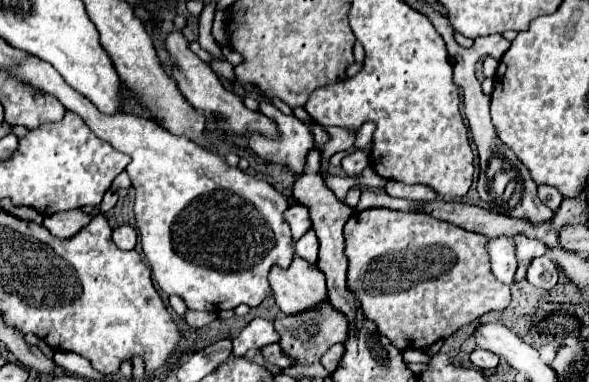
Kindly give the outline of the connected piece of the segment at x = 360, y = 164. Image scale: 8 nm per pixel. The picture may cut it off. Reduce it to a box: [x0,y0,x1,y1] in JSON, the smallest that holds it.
[341,150,369,169]

